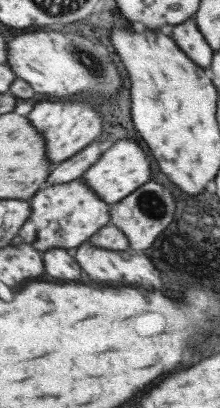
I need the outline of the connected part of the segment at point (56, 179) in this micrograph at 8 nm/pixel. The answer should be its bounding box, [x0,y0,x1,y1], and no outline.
[47,140,101,185]

